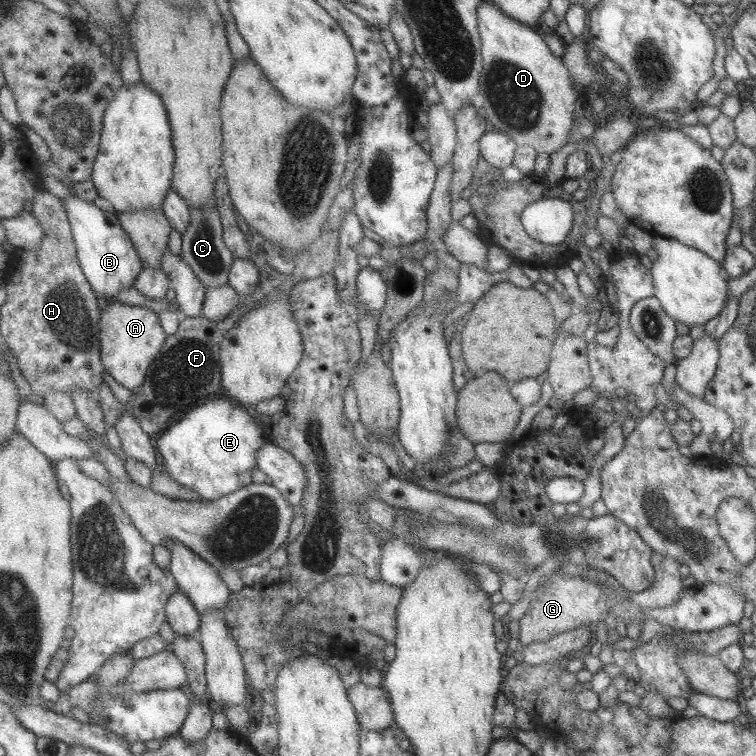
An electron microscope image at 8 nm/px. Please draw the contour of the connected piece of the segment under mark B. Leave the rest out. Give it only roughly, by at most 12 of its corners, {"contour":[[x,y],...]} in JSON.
{"contour":[[62,205],[81,272],[108,302],[144,269],[115,213]]}

